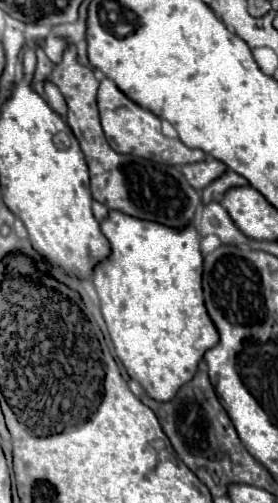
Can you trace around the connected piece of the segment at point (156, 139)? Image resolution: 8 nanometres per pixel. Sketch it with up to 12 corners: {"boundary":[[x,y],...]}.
{"boundary":[[111,79],[99,85],[105,137],[117,153],[187,165],[205,153],[161,133],[161,119]]}

